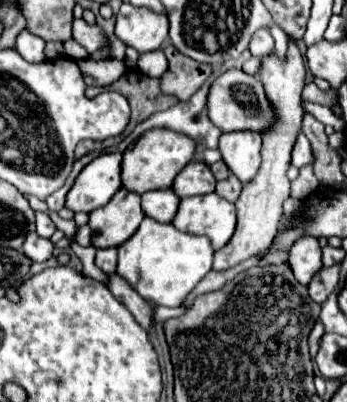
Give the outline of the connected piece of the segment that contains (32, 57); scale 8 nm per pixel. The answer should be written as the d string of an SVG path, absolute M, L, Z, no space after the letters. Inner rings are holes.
M22 30L18 34L18 42L16 42L16 52L26 60L26 62L44 62L44 40L36 38L34 34L30 34L28 30Z

